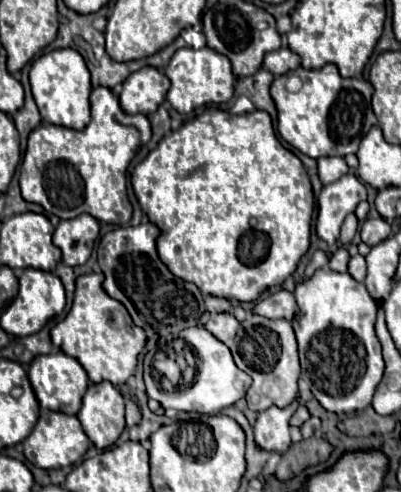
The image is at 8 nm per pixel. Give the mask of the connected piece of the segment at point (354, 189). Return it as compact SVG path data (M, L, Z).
M347 173L339 181L325 185L317 199L317 237L323 239L327 245L335 245L343 219L351 211L355 211L361 201L367 201L367 187L353 173Z

